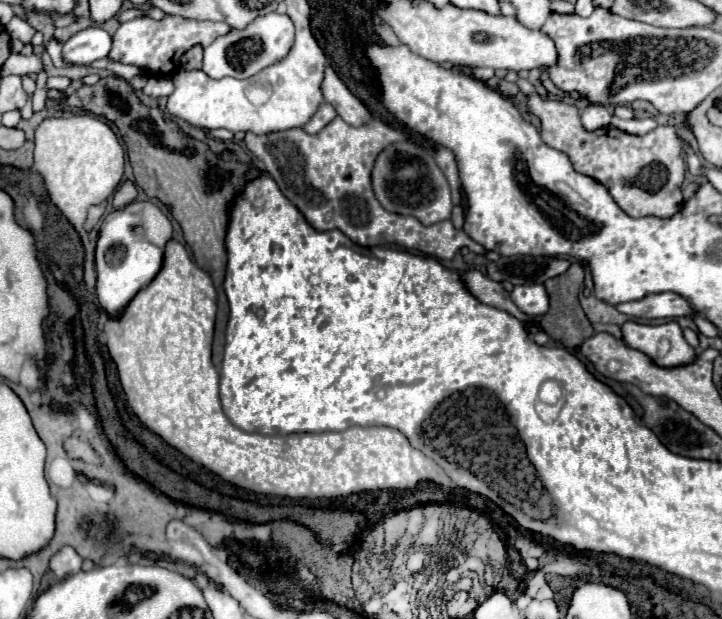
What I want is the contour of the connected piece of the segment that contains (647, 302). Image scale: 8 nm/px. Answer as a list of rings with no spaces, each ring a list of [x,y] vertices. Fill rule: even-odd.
[[[660,292],[652,296],[644,296],[634,302],[618,304],[616,306],[620,312],[634,316],[634,318],[648,318],[648,320],[658,320],[658,318],[676,318],[676,316],[690,316],[694,310],[688,304],[686,298],[674,292]]]

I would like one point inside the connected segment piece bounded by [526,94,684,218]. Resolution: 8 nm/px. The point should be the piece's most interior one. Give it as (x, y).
(643, 173)

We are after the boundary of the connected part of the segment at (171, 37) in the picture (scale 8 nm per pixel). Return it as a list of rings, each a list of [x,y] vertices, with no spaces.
[[[166,16],[164,20],[152,18],[136,18],[130,22],[120,24],[116,34],[112,36],[112,52],[108,54],[110,60],[132,64],[146,70],[152,76],[170,76],[176,72],[180,58],[194,46],[206,48],[218,36],[228,34],[232,28],[224,22],[210,22],[210,20],[188,20],[182,16]]]

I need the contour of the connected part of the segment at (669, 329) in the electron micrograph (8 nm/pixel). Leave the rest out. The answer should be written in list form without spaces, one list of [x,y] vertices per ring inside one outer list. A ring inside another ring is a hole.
[[[674,320],[656,326],[626,322],[622,326],[622,334],[630,348],[644,352],[664,368],[690,364],[696,358],[696,350],[684,340],[682,330]]]

